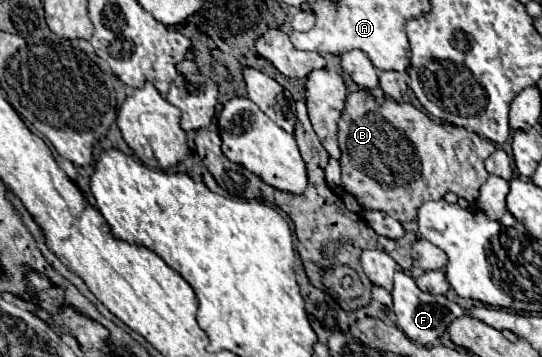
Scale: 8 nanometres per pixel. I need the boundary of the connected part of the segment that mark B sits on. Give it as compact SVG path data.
M365 89L347 97L339 119L339 147L343 153L341 185L355 195L363 209L385 211L401 223L415 219L421 203L443 199L447 191L473 203L489 177L483 165L487 153L495 151L489 141L475 133L433 121L409 103L401 105L387 97L375 97Z

